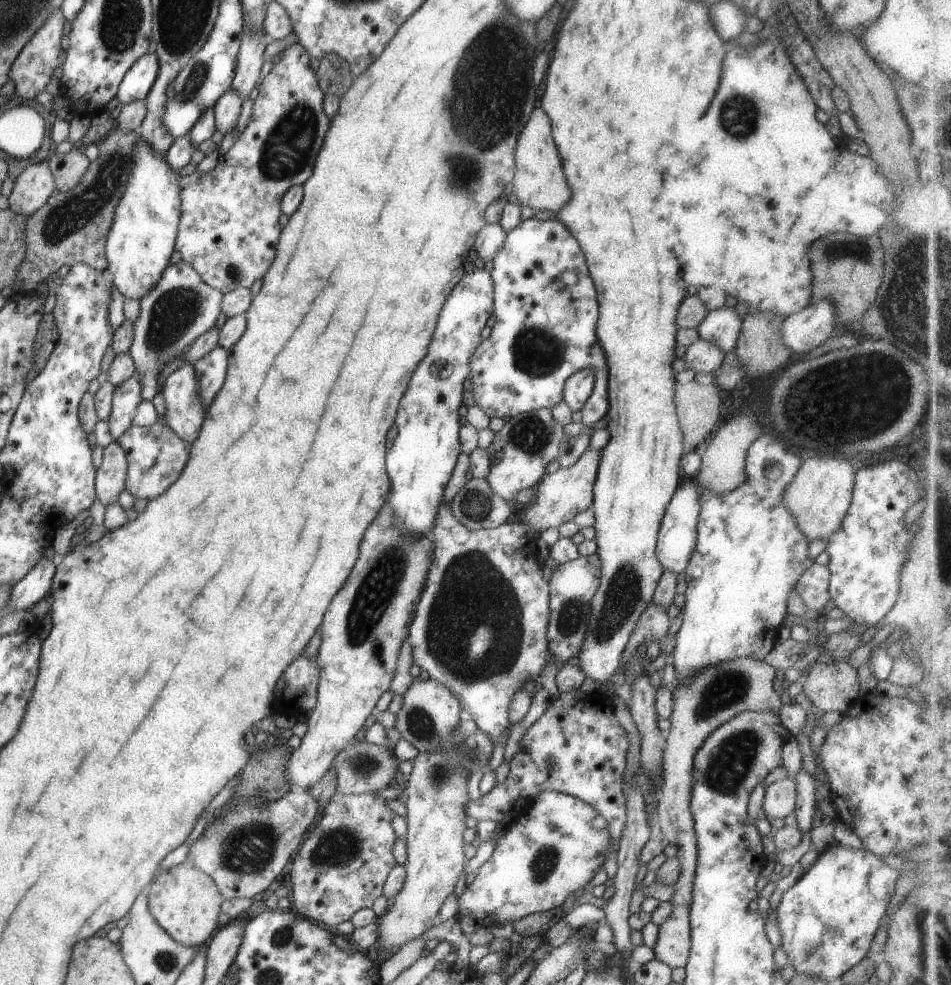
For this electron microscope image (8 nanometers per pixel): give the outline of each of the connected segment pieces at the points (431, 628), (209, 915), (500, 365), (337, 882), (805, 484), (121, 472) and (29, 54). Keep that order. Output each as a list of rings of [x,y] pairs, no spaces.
[[[443,501],[439,504],[439,510],[437,510],[437,516],[433,520],[433,526],[431,526],[429,535],[434,544],[433,556],[425,576],[423,590],[421,590],[419,600],[416,602],[413,618],[407,627],[406,640],[411,647],[413,665],[423,670],[423,672],[427,672],[429,679],[436,680],[436,682],[445,686],[459,700],[463,716],[473,720],[477,730],[483,732],[491,742],[494,742],[502,733],[510,729],[507,708],[511,696],[519,688],[524,688],[523,684],[527,680],[537,680],[541,670],[553,659],[549,654],[549,650],[547,650],[547,638],[545,638],[547,621],[549,619],[548,582],[543,580],[541,575],[542,566],[537,560],[537,546],[535,546],[535,540],[527,540],[527,526],[521,521],[505,521],[492,529],[469,530],[455,520],[451,505],[449,506],[449,504]]]
[[[183,861],[173,865],[168,870],[156,872],[155,880],[146,887],[147,910],[149,914],[159,923],[169,936],[183,946],[193,946],[195,948],[204,947],[207,941],[219,928],[217,916],[219,916],[219,905],[224,898],[219,894],[216,884],[210,876],[207,876],[199,869],[193,868],[189,862]]]
[[[557,218],[519,221],[506,232],[501,250],[490,260],[493,282],[492,314],[495,323],[490,335],[483,339],[471,355],[469,376],[475,406],[489,417],[511,418],[524,412],[551,409],[559,404],[564,381],[575,368],[590,366],[594,382],[591,394],[581,407],[581,423],[592,426],[603,419],[609,407],[607,394],[607,360],[595,334],[598,318],[598,300],[592,278],[589,276],[584,254],[567,227]]]
[[[336,792],[327,806],[323,807],[313,830],[295,850],[288,875],[291,909],[304,919],[315,920],[325,926],[337,926],[344,920],[350,920],[356,910],[370,908],[375,898],[382,894],[382,884],[387,873],[396,865],[392,852],[395,835],[390,824],[394,815],[385,799],[374,796],[373,793],[345,795]]]
[[[829,456],[829,458],[809,458],[809,460],[801,461],[795,476],[791,482],[783,488],[781,494],[781,502],[783,506],[789,510],[789,514],[793,516],[797,530],[807,538],[808,542],[813,540],[827,540],[831,536],[831,532],[835,532],[841,524],[841,518],[849,508],[849,502],[853,494],[854,470],[845,456]]]
[[[111,442],[103,448],[94,482],[96,498],[103,506],[117,502],[119,494],[125,490],[126,468],[125,452],[119,444]]]
[[[52,10],[45,18],[45,22],[39,26],[39,30],[19,52],[19,60],[15,60],[15,68],[11,68],[11,80],[17,96],[30,99],[44,91],[47,81],[52,77],[53,70],[57,68],[62,57],[63,51],[59,42],[63,36],[61,30],[65,21],[60,10]]]

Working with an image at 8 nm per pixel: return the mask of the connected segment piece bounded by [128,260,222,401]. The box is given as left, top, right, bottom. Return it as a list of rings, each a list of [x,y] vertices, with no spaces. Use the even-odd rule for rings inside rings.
[[[182,260],[177,263],[167,264],[165,270],[161,272],[161,278],[155,282],[155,286],[143,296],[139,298],[139,315],[133,323],[133,340],[129,346],[128,353],[133,359],[136,374],[140,382],[140,395],[142,400],[151,401],[153,396],[160,390],[157,386],[157,378],[159,372],[168,361],[175,357],[181,357],[196,338],[201,334],[205,334],[207,330],[215,327],[221,321],[221,305],[220,300],[222,294],[205,284],[197,272],[185,264]]]

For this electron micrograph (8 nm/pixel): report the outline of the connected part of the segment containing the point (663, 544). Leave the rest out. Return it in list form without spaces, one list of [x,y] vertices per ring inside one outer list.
[[[685,477],[675,488],[675,492],[665,508],[655,547],[655,556],[662,570],[670,570],[674,574],[684,571],[696,541],[696,519],[699,513],[698,486],[691,477]]]

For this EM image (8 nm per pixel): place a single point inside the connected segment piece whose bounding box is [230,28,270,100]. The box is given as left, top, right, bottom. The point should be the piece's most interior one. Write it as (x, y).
(249, 59)

